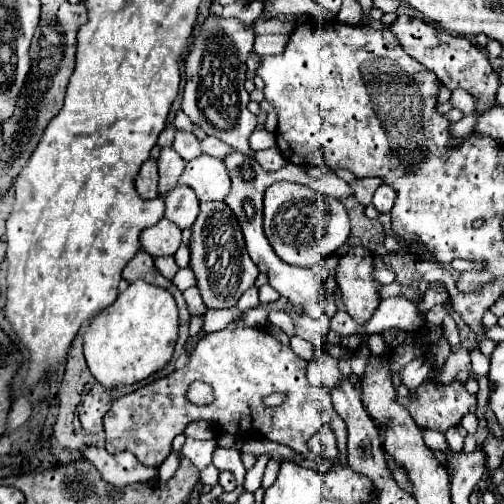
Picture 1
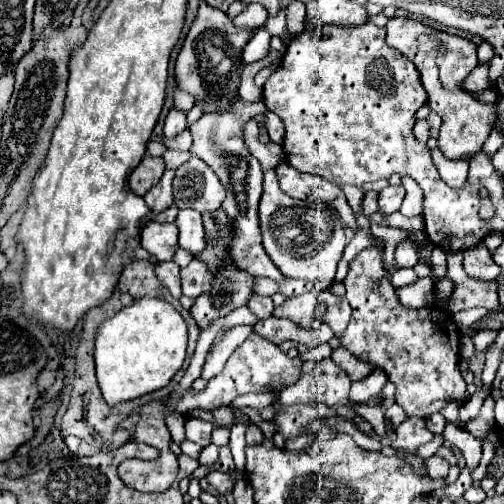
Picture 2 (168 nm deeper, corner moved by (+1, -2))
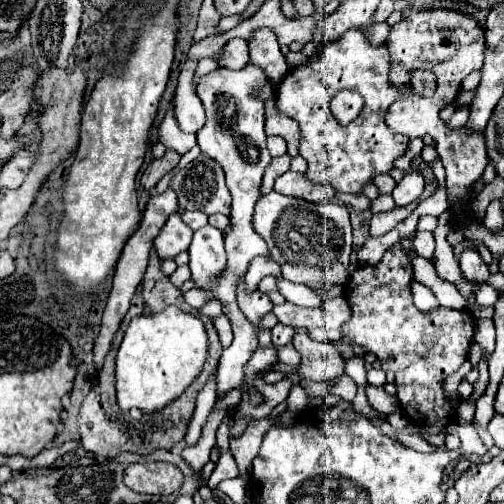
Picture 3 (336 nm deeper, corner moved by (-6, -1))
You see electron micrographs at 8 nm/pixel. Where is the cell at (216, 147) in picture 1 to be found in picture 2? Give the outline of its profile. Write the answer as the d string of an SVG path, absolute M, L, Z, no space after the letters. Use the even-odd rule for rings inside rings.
M186 129L186 131L182 131L180 135L176 135L174 139L166 139L166 137L164 137L164 143L166 143L168 149L190 151L190 147L192 147L192 135L190 135L190 131Z

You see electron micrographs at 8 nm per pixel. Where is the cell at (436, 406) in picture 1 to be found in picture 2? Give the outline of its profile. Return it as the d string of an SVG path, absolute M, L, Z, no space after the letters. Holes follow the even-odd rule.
M368 247L350 261L344 285L352 319L340 343L388 375L396 385L396 403L404 407L408 417L426 419L442 411L450 399L466 397L466 383L458 369L460 333L450 311L444 307L404 307L394 293L378 247ZM408 381L418 383L408 389Z

